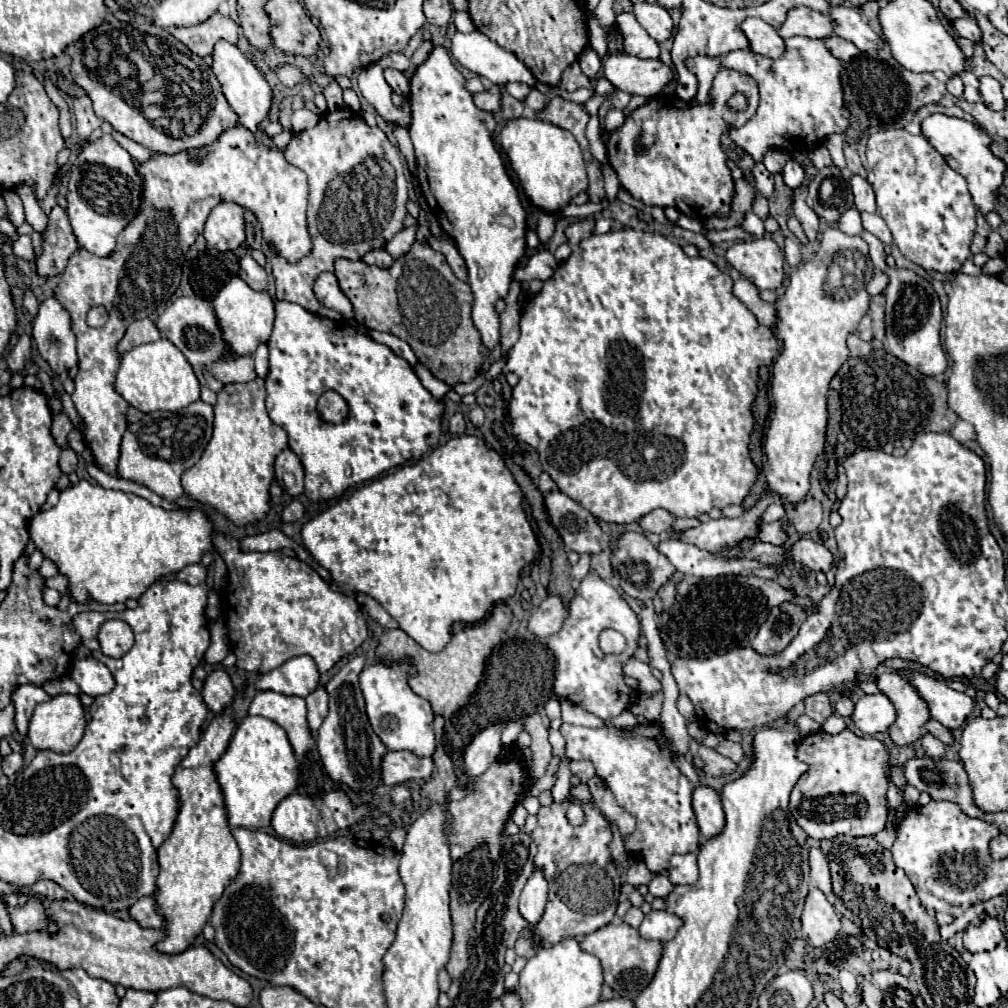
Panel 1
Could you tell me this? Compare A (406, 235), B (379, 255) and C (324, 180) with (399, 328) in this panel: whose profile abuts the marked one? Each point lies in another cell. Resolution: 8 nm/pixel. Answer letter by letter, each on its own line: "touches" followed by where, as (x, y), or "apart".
A: touches (406, 252)
B: touches (377, 265)
C: touches (344, 258)

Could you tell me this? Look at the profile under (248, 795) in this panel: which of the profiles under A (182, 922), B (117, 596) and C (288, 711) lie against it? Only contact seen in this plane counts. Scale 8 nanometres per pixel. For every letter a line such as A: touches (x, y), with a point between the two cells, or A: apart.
A: touches (217, 781)
B: apart
C: touches (281, 728)

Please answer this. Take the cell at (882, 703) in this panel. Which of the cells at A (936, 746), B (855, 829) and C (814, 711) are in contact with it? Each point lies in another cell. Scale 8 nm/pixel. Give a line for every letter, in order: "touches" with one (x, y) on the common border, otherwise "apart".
A: apart
B: touches (864, 734)
C: apart

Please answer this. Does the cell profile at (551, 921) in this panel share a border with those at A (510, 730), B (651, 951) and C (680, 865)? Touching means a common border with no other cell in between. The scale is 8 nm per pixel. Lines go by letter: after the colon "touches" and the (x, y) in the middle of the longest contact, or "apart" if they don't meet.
A: apart
B: touches (597, 930)
C: apart

